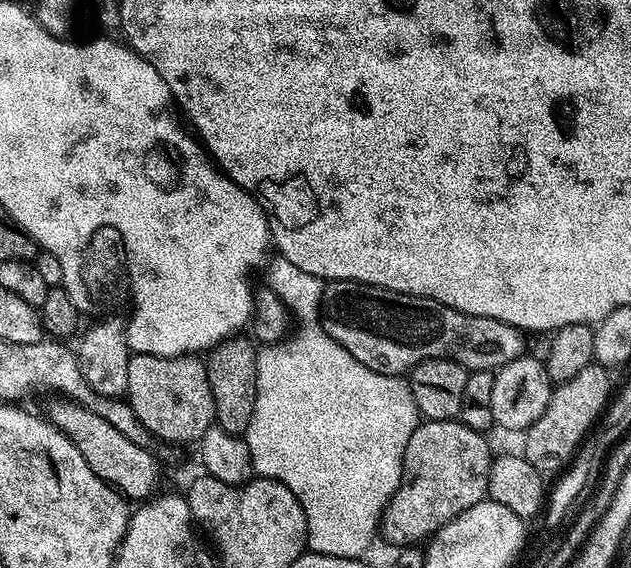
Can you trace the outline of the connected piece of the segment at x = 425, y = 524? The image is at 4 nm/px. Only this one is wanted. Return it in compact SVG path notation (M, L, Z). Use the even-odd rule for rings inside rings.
M457 418L419 422L404 449L402 483L382 510L381 538L383 535L398 549L421 544L457 515L485 500L492 462L486 438L483 432L465 427Z

